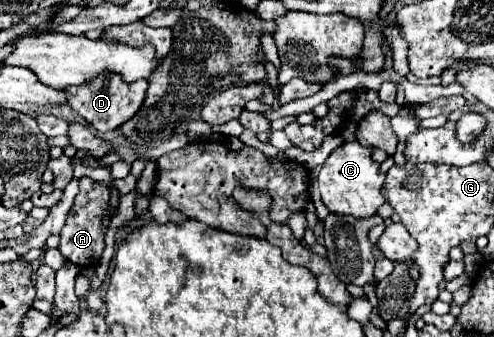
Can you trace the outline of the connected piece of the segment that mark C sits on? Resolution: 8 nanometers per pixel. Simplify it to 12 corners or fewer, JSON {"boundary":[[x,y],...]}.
{"boundary":[[343,143],[321,167],[331,213],[367,219],[385,203],[371,147]]}

